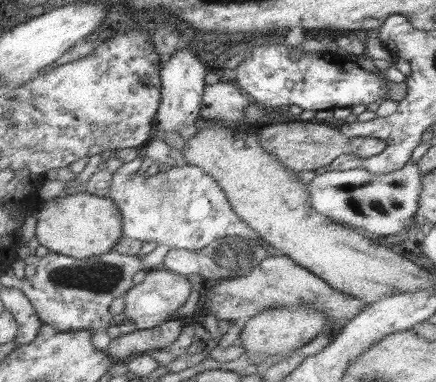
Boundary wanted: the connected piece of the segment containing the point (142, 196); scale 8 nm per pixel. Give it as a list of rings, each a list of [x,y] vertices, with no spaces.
[[[141,155],[119,166],[111,177],[107,198],[121,212],[121,237],[153,241],[156,245],[197,251],[215,239],[227,236],[253,239],[258,236],[231,210],[225,194],[211,176],[199,167],[184,164],[172,166],[156,175],[138,175]]]

